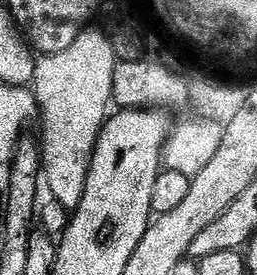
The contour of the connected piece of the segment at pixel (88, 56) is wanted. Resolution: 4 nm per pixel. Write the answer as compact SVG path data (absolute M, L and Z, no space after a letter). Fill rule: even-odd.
M86 29L75 37L75 41L63 53L41 55L34 65L34 77L31 82L32 98L37 100L39 108L39 124L41 135L39 142L43 152L41 170L43 172L43 187L49 190L49 199L58 203L67 212L74 212L83 201L83 193L87 189L87 177L91 169L93 151L97 148L97 139L101 128L111 114L113 103L113 86L115 85L115 69L118 57L104 30Z

